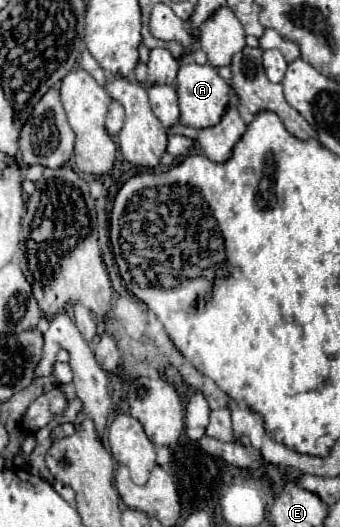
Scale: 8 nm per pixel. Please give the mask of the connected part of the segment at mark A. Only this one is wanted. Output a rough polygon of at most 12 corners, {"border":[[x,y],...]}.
{"border":[[180,65],[180,121],[212,127],[232,101],[212,65]]}

